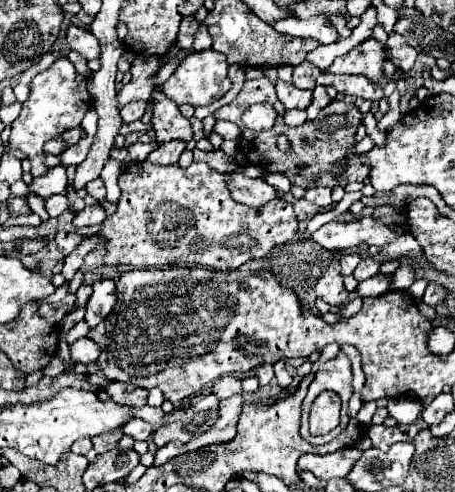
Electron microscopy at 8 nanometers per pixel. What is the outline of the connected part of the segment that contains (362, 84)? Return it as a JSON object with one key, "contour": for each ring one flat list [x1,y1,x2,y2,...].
{"contour":[[322,72,318,76,316,84,334,86,338,92,360,96,360,98,366,98,366,100,372,100,372,102,380,102,384,98,384,90,364,76,332,76,332,74]]}

